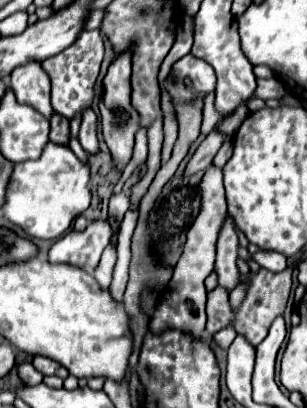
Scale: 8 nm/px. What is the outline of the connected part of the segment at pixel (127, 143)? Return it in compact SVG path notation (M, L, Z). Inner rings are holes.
M132 46L126 48L124 52L120 52L114 62L108 68L108 74L104 76L104 94L102 100L98 104L100 108L100 128L102 128L102 138L112 154L112 164L114 168L122 174L124 168L128 166L128 162L132 160L132 148L134 148L134 134L140 128L140 116L136 112L136 108L130 102L130 92L132 92Z

